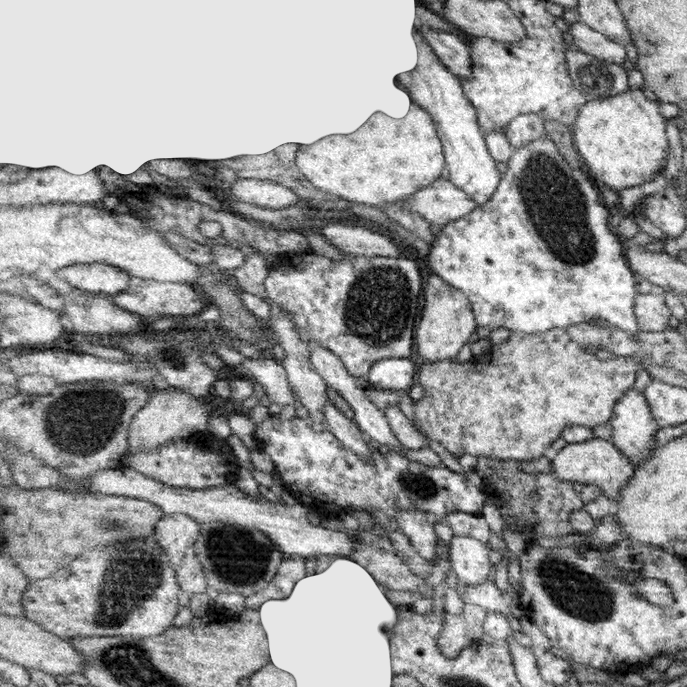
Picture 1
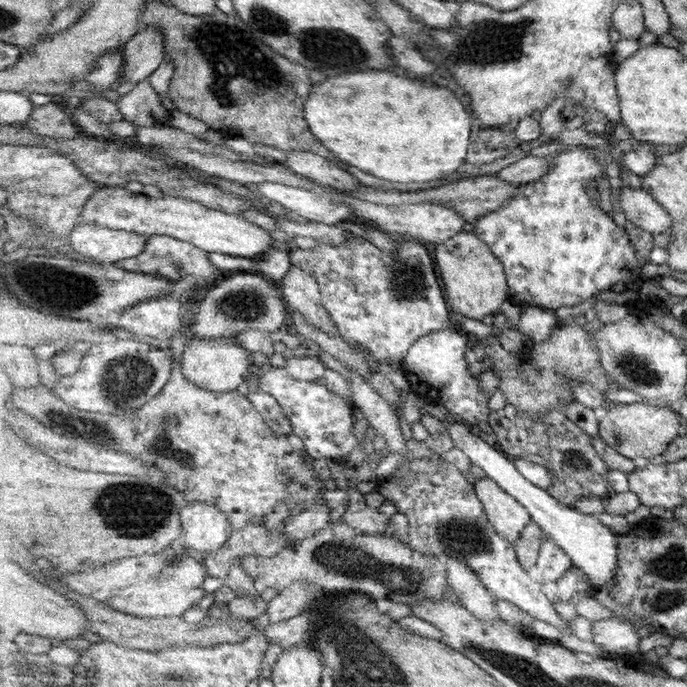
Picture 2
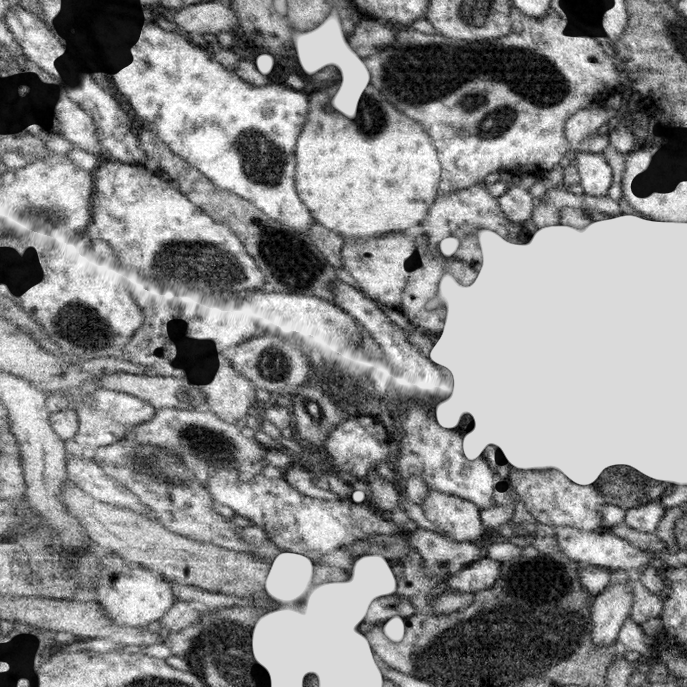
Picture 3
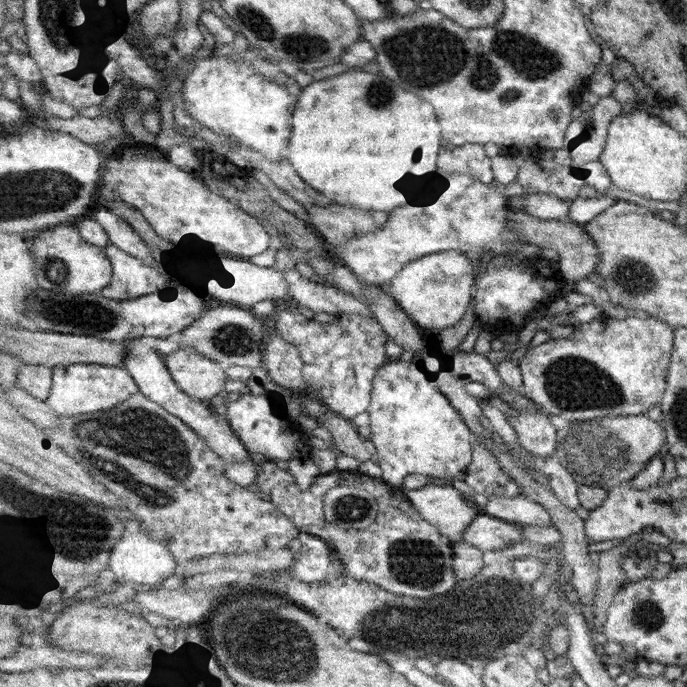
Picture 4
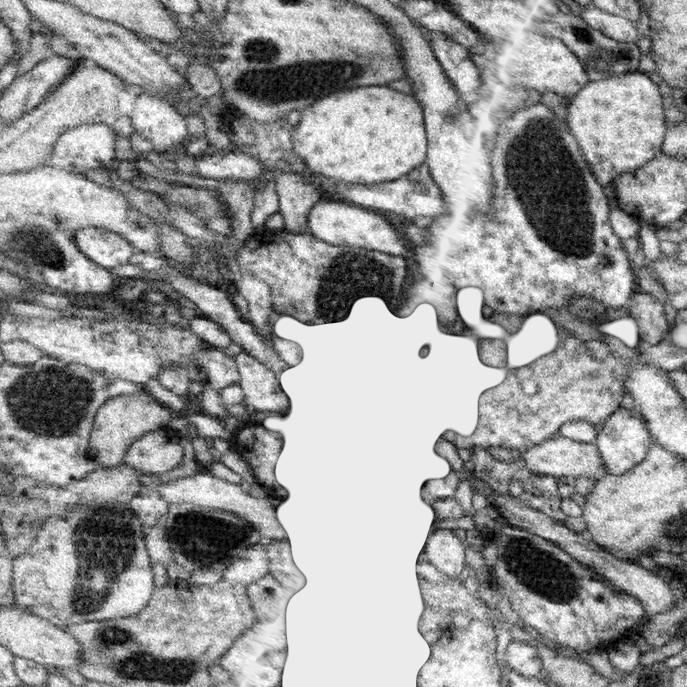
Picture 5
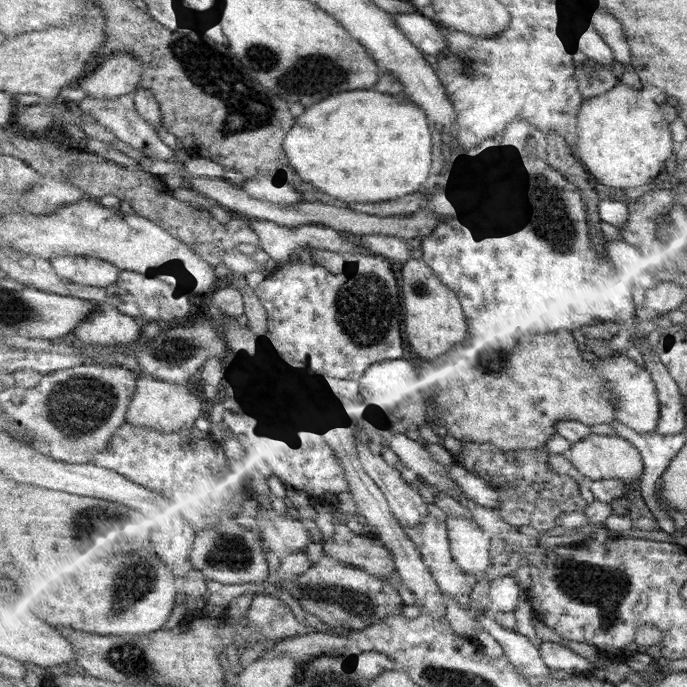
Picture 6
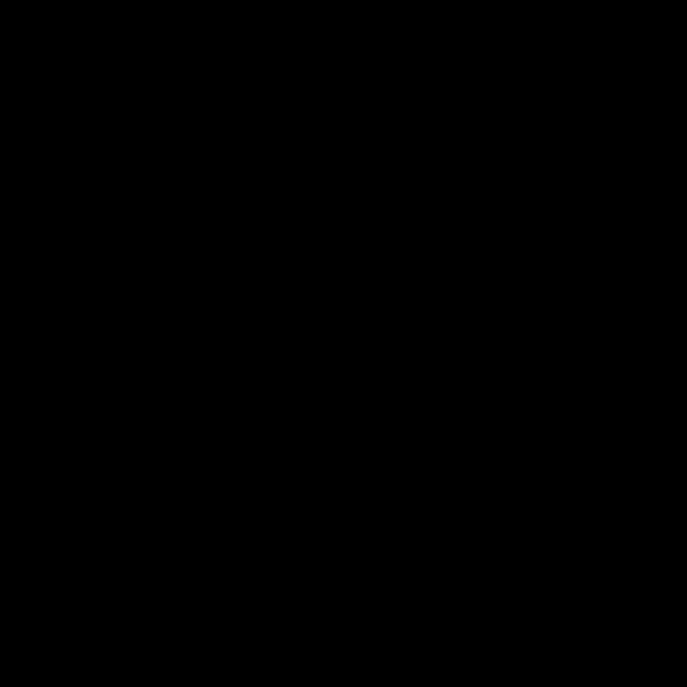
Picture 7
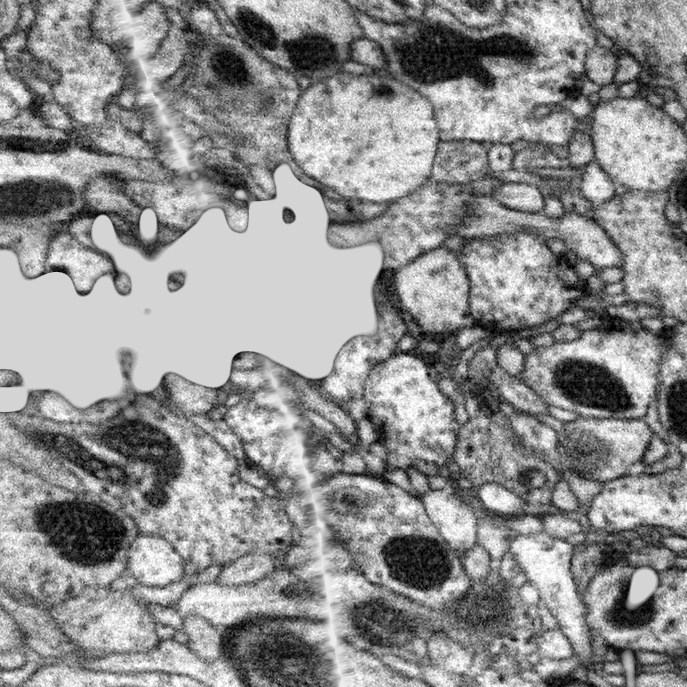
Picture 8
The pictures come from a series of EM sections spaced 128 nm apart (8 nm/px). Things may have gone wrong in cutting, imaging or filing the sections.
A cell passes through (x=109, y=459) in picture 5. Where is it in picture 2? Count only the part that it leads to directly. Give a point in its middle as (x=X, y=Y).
(x=223, y=365)

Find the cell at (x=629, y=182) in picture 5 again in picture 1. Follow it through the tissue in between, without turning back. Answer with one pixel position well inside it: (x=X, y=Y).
(x=667, y=211)

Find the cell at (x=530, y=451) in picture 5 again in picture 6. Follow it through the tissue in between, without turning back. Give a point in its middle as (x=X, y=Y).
(x=602, y=457)

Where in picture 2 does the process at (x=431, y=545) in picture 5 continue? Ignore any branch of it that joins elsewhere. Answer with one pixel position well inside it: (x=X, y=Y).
(x=509, y=517)

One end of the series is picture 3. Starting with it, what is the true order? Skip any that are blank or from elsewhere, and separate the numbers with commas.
3, 4, 8, 2, 6, 1, 5

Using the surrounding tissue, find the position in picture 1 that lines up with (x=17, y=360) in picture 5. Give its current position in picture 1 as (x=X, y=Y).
(x=38, y=391)

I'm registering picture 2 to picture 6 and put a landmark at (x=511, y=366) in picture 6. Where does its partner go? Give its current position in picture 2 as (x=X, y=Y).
(x=542, y=341)

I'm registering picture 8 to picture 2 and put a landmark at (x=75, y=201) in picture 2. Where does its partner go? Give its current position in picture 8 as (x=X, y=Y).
(x=55, y=220)

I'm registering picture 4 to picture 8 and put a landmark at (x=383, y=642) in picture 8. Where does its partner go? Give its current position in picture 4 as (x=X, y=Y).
(x=384, y=647)

